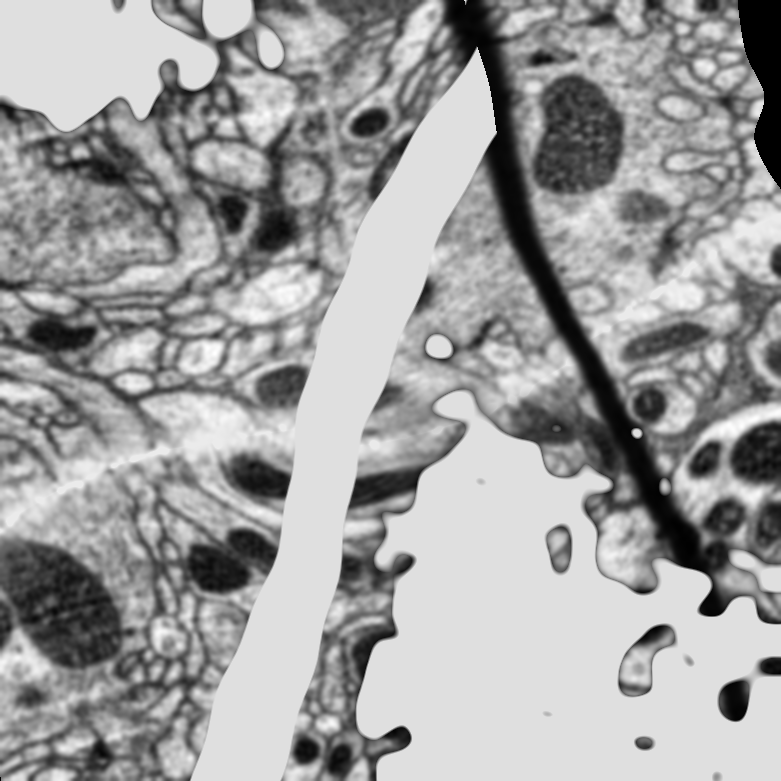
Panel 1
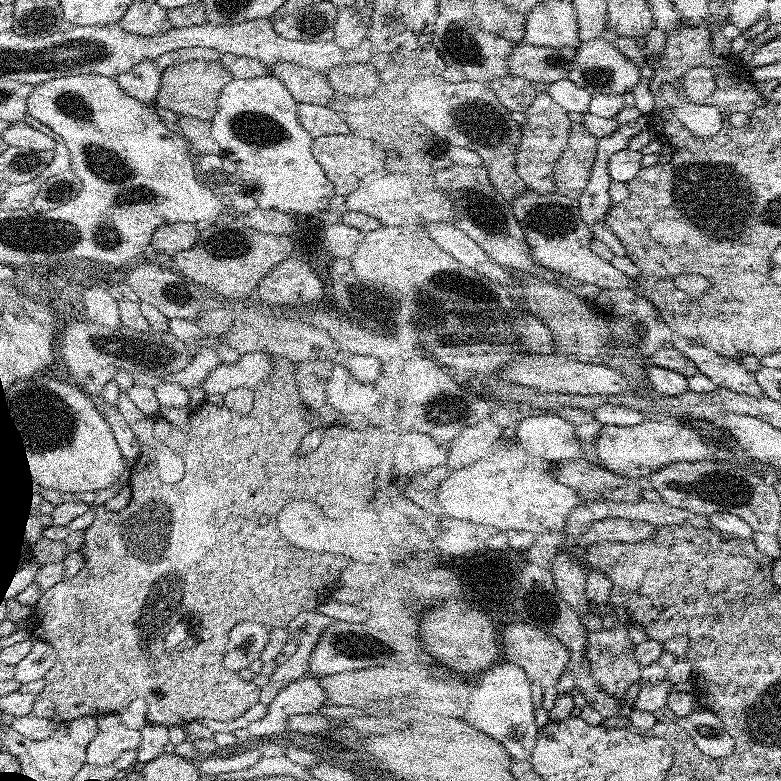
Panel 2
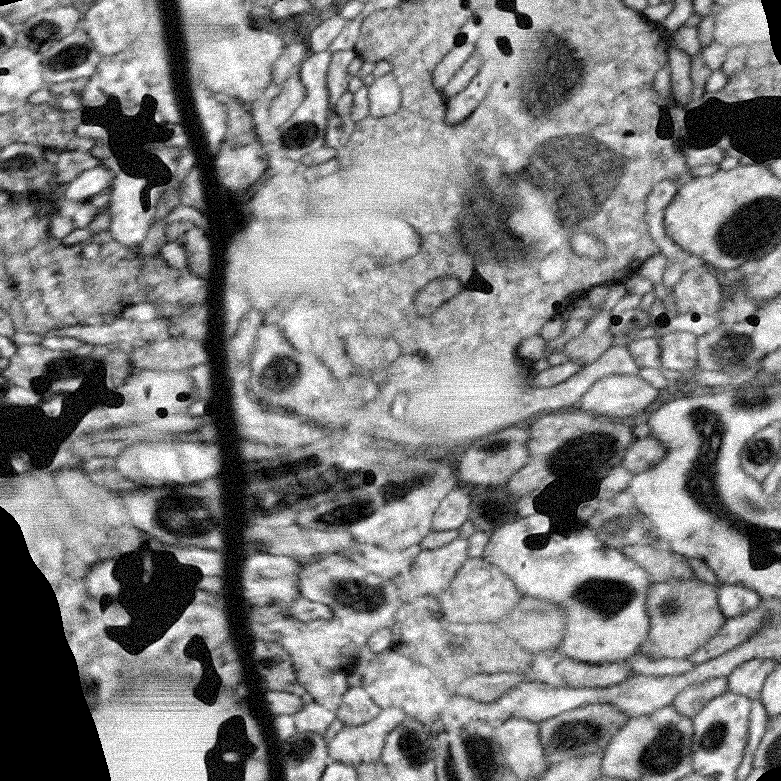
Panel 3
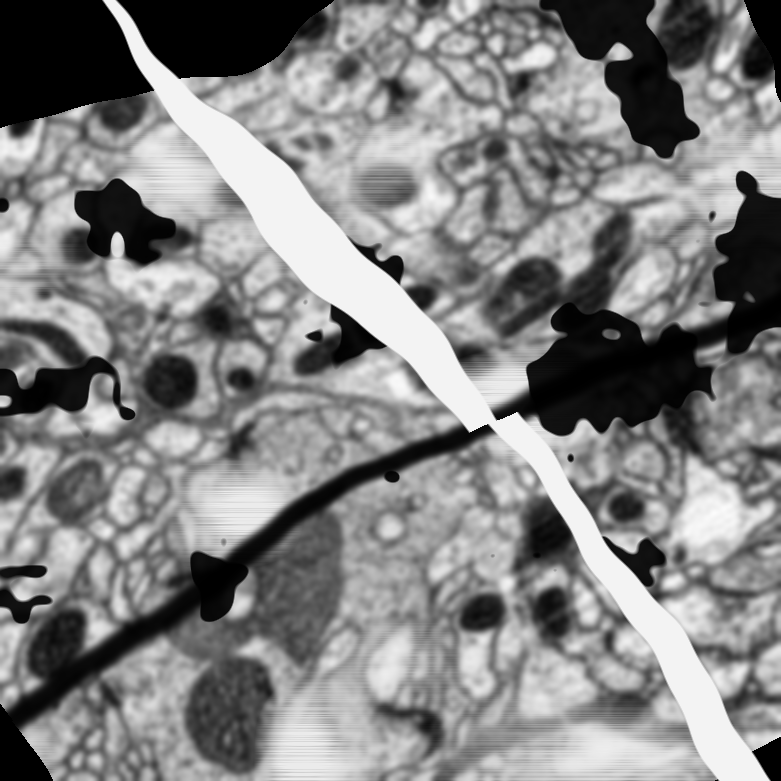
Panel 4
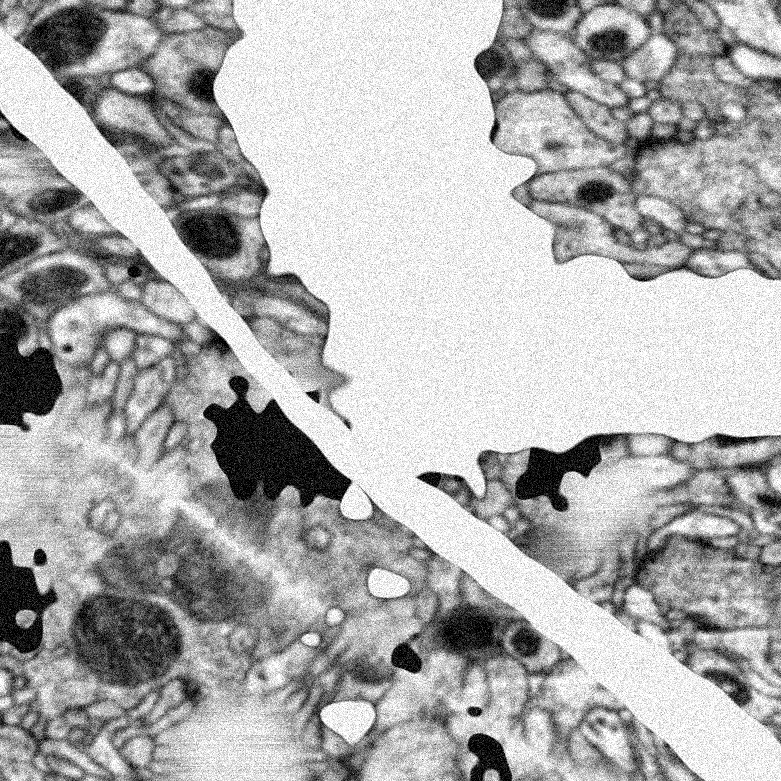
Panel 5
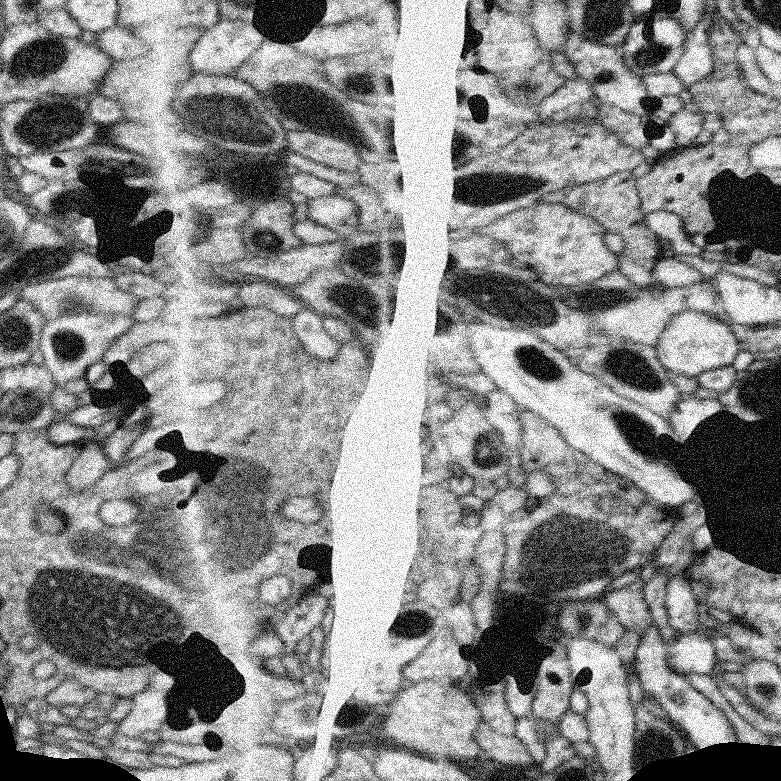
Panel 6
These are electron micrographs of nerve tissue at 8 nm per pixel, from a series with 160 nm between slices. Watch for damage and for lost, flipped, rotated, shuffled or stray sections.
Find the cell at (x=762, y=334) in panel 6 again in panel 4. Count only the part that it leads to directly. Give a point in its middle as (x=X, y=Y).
(x=689, y=243)

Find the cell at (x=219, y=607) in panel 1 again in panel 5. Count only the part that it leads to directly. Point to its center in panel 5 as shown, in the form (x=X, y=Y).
(x=598, y=115)

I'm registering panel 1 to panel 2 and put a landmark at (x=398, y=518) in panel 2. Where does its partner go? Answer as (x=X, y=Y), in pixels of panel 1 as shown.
(x=335, y=261)

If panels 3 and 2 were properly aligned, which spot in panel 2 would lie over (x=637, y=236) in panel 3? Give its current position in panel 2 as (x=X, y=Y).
(x=133, y=453)

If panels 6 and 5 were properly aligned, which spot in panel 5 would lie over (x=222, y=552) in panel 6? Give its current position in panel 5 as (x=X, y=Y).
(x=241, y=591)

